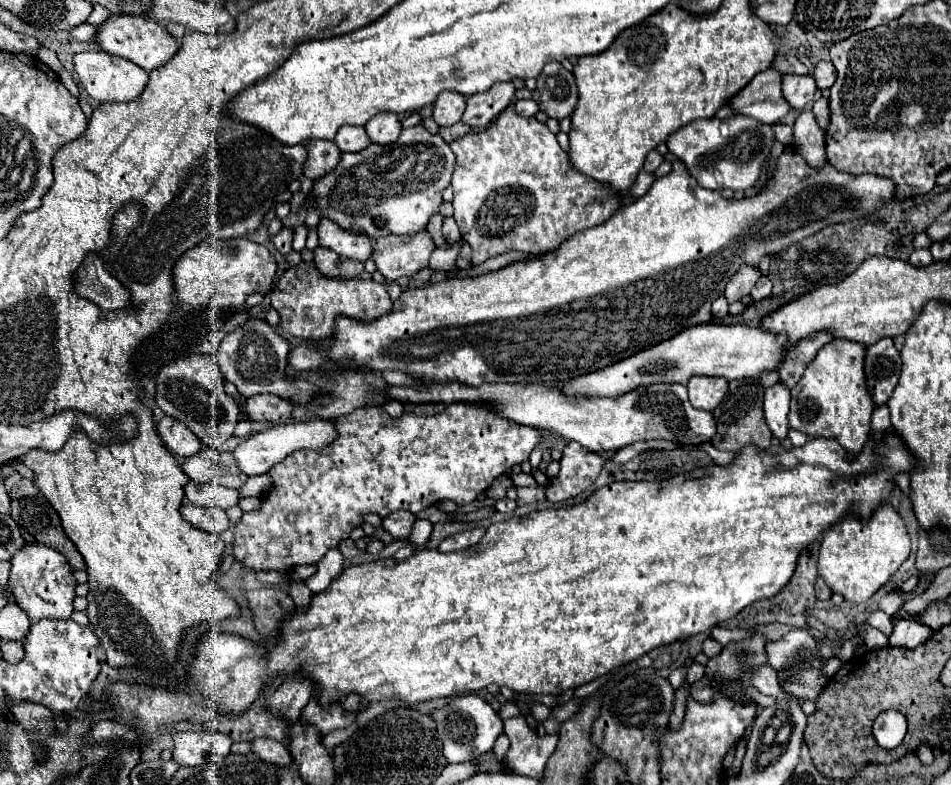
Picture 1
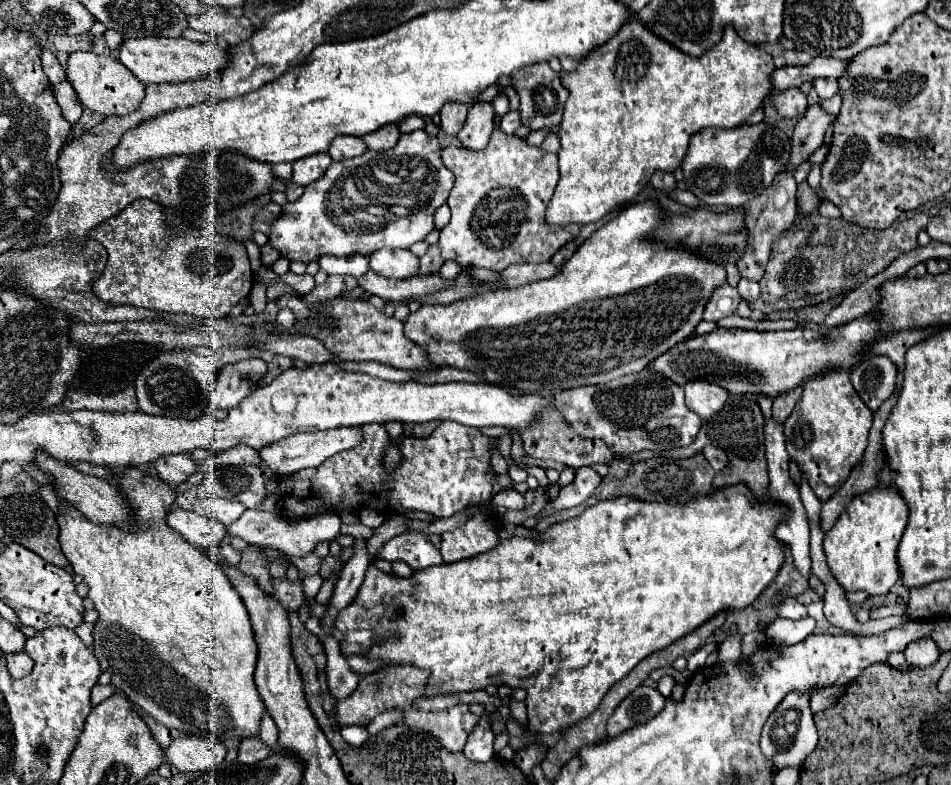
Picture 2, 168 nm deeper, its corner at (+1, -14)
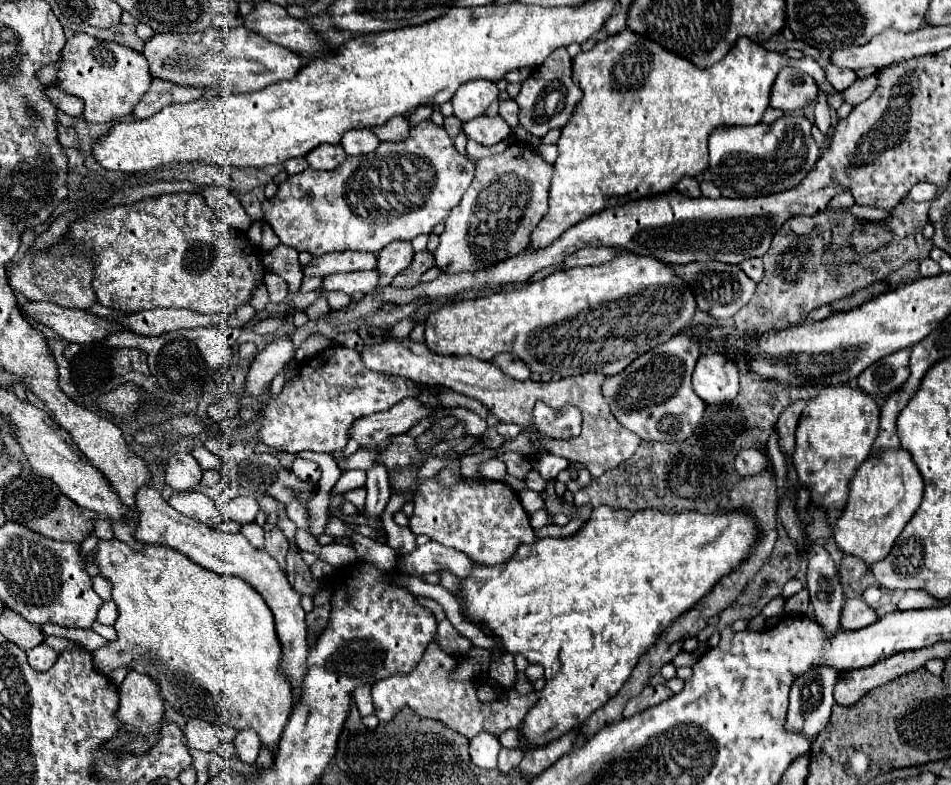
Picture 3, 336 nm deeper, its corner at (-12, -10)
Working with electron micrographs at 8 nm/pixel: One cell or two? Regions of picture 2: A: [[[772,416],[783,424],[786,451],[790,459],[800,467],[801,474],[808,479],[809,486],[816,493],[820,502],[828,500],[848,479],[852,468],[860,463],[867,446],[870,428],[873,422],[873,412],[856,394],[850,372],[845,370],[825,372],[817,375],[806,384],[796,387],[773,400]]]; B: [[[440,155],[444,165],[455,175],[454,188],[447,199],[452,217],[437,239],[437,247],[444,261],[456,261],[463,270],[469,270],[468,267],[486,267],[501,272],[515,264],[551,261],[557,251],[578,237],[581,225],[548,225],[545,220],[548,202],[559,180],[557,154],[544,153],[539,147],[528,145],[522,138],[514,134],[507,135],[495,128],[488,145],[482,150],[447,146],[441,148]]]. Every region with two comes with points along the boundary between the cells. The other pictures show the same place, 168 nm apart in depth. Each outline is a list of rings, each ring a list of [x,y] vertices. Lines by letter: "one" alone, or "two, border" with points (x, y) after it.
A: two, border (803, 385), (801, 396), (783, 423)
B: one

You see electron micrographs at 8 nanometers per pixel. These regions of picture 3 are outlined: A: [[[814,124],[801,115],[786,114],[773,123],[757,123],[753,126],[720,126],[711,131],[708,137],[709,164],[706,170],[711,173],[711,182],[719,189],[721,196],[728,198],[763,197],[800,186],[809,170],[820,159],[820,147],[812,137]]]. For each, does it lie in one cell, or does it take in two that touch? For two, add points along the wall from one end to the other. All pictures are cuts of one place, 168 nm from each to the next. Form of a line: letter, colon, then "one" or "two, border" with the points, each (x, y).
A: one

